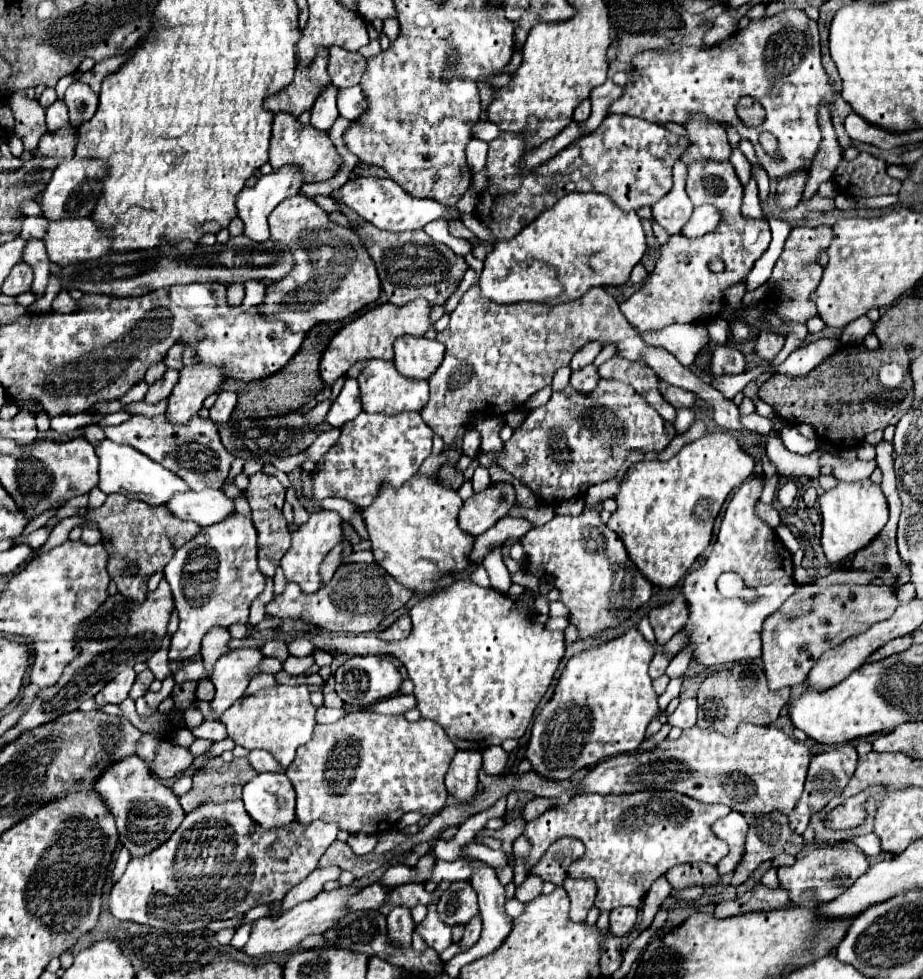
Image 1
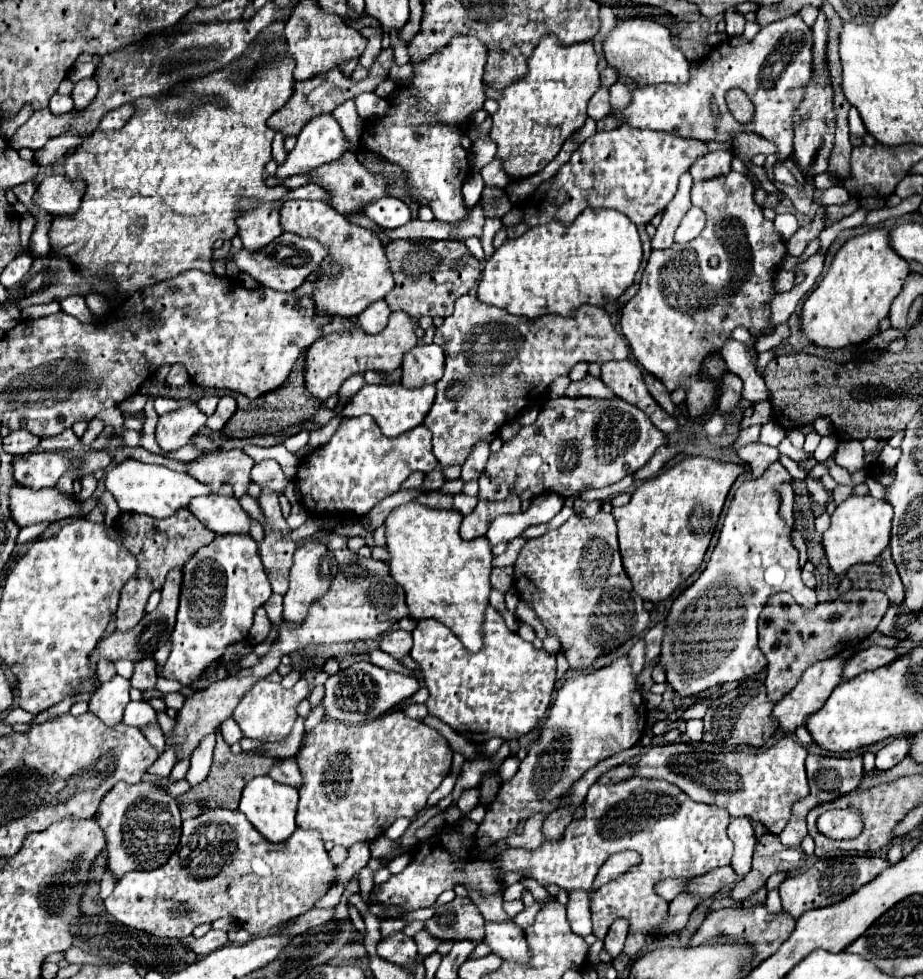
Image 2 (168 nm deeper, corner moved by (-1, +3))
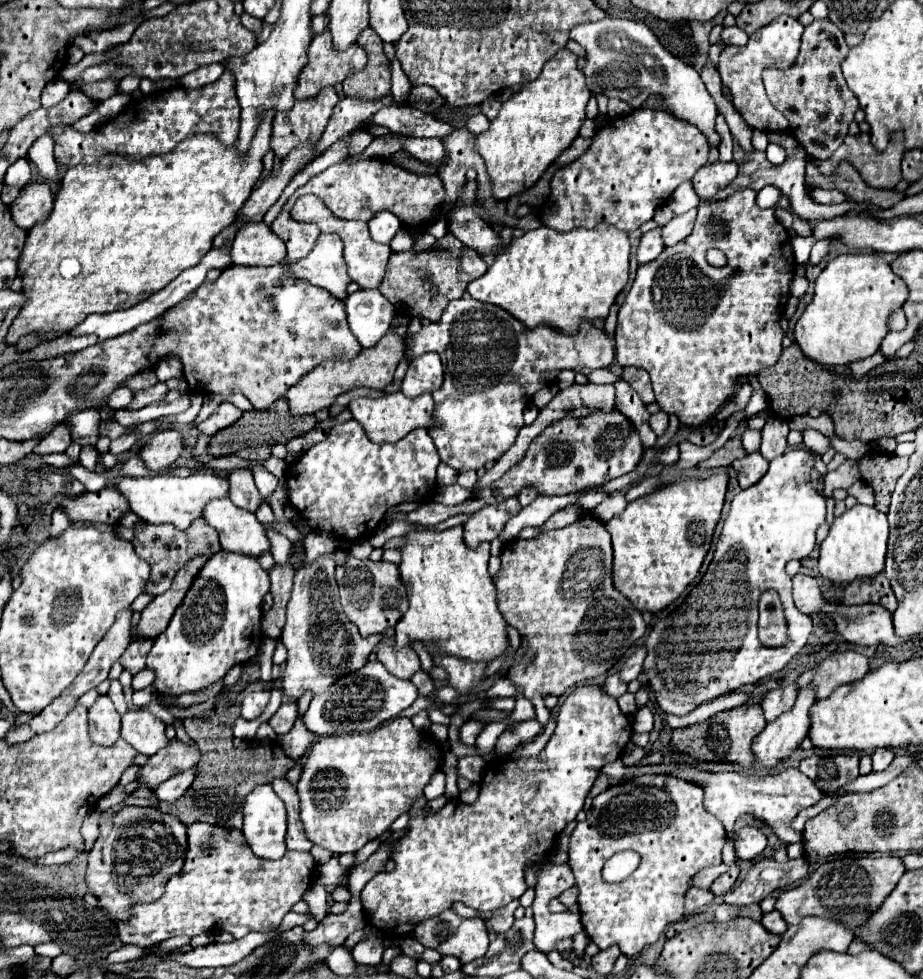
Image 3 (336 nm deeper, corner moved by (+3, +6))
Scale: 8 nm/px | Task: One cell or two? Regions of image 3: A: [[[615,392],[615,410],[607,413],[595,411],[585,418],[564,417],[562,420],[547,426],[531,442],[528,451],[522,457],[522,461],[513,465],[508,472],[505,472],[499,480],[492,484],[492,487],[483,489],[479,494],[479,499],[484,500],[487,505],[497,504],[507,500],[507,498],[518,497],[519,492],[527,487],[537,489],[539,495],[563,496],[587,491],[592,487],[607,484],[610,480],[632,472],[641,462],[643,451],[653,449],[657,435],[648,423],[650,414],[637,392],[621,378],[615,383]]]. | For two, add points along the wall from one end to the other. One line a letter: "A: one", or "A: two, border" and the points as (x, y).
A: two, border (615, 409), (631, 424), (638, 435), (643, 450)

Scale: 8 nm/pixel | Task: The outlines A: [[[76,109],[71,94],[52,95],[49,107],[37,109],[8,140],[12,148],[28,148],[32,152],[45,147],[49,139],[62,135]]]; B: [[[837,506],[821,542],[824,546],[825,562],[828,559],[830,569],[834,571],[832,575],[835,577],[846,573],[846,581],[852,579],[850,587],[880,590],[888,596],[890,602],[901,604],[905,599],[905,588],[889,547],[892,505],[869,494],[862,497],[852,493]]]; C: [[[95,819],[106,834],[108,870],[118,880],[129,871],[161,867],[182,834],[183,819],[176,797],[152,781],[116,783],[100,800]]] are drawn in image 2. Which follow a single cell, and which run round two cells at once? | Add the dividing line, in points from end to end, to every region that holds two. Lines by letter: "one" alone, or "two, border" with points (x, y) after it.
A: two, border (49, 107), (49, 110), (57, 115), (70, 111), (73, 112)
B: two, border (888, 546), (873, 560), (854, 564), (846, 572)
C: one

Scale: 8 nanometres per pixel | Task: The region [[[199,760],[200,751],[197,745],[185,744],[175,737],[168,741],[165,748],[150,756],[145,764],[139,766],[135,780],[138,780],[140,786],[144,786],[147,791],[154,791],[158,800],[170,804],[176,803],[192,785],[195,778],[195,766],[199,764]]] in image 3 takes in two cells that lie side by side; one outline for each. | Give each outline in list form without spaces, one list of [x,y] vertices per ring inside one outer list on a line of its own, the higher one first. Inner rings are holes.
[[[177,737],[168,741],[168,745],[150,756],[148,761],[139,766],[135,780],[147,791],[155,791],[165,780],[180,775],[199,764],[198,746],[185,744]]]
[[[195,767],[182,772],[180,775],[172,776],[172,779],[165,780],[163,784],[160,784],[158,788],[154,791],[156,798],[165,803],[176,803],[184,793],[187,788],[192,785],[192,781],[195,778]]]

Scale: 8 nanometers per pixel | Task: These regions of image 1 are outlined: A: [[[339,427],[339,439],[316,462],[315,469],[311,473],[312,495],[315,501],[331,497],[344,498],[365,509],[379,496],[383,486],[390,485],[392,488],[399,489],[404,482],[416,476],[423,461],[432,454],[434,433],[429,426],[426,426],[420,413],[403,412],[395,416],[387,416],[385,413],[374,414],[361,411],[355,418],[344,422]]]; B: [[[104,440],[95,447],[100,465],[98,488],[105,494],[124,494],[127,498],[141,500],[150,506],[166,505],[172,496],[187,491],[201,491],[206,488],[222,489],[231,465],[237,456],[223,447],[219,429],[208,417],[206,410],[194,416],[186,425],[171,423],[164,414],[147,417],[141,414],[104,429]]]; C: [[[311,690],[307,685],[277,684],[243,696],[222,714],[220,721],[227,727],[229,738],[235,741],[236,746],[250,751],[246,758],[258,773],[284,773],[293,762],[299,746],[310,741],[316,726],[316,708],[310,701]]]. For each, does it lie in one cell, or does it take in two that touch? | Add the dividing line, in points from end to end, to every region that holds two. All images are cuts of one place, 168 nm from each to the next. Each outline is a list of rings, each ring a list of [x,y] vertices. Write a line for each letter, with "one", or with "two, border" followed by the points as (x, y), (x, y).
A: one
B: two, border (105, 438), (130, 445), (160, 463), (176, 473), (190, 490)
C: two, border (250, 751), (255, 748), (268, 751), (285, 769)

